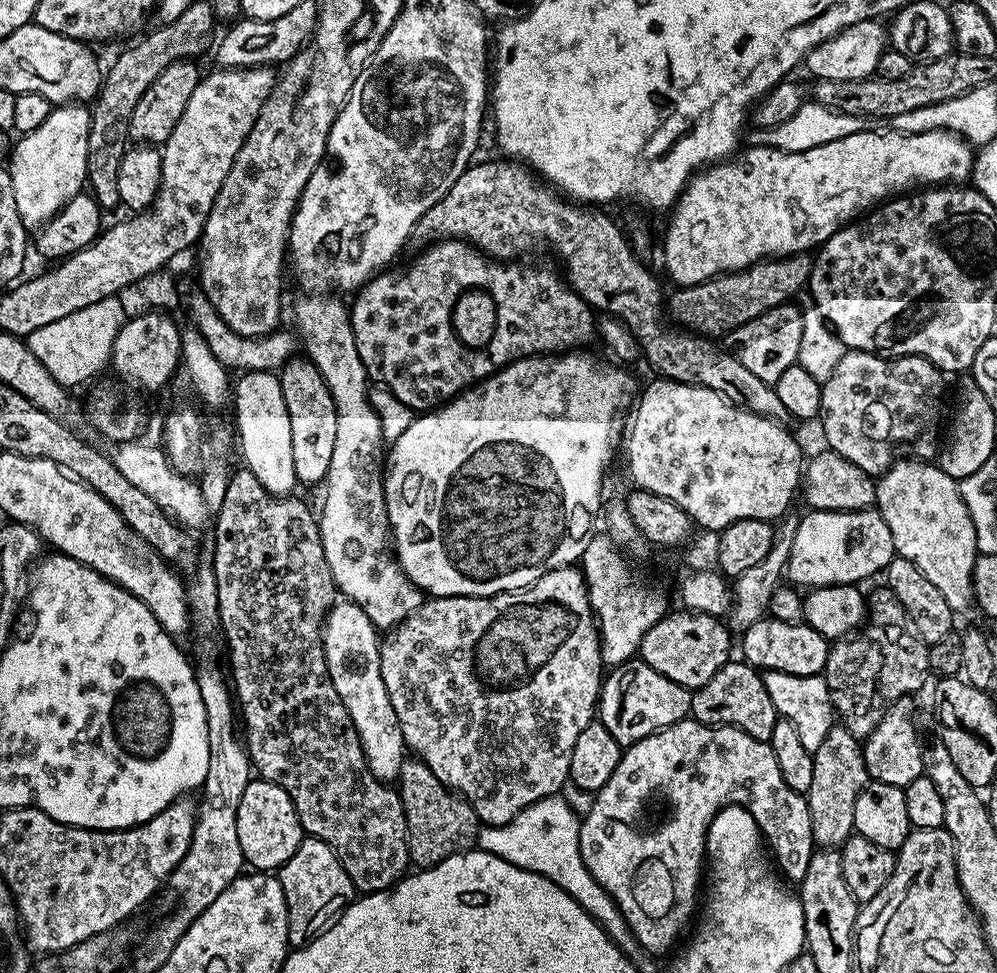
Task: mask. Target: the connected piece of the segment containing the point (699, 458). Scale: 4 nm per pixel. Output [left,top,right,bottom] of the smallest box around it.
[626,378,802,530]

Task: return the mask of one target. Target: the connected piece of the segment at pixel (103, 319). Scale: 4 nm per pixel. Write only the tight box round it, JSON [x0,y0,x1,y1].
[27,296,126,389]

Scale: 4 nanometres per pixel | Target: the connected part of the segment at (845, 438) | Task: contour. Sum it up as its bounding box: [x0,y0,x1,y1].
[818,351,944,478]

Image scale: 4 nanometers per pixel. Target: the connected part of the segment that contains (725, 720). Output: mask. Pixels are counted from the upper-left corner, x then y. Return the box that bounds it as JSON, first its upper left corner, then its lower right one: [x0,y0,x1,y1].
[691,659,778,741]

